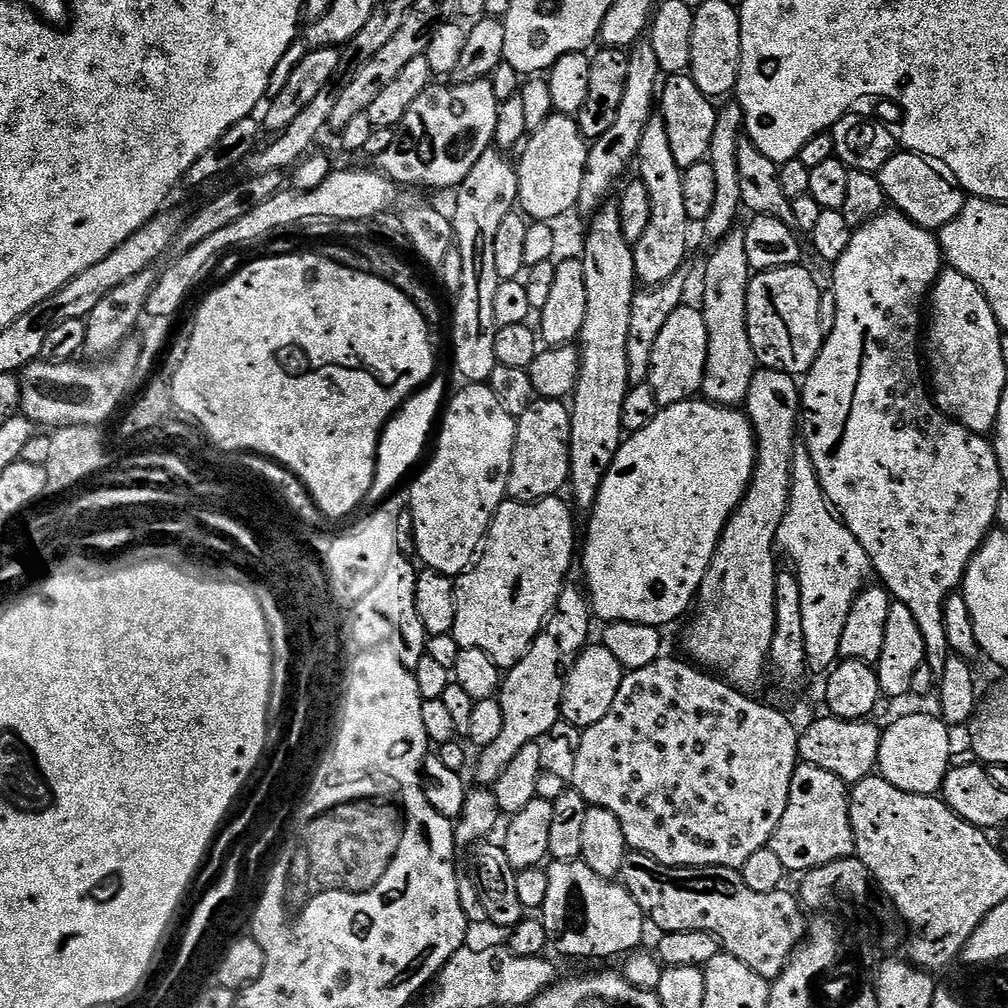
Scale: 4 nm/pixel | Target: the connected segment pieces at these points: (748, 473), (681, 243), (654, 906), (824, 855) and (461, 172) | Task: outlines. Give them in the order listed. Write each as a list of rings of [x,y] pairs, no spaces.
[[[703,398],[683,400],[677,404],[661,407],[660,413],[642,430],[631,433],[621,443],[616,451],[614,462],[604,476],[600,489],[596,495],[596,503],[590,509],[592,517],[588,520],[588,533],[582,536],[582,556],[584,552],[584,580],[592,615],[600,622],[634,622],[646,626],[665,626],[671,620],[676,620],[684,611],[693,607],[697,599],[702,578],[706,578],[706,570],[712,561],[712,555],[726,522],[736,511],[740,499],[744,496],[749,482],[752,480],[752,471],[756,465],[756,436],[752,432],[752,423],[743,411],[723,404],[711,404]]]
[[[653,114],[644,127],[642,140],[638,142],[638,150],[634,161],[638,179],[650,193],[650,222],[633,247],[636,279],[644,286],[664,284],[682,266],[685,257],[689,255],[688,227],[690,221],[686,214],[685,199],[682,198],[684,173],[674,162],[674,153],[670,150],[669,135],[664,129],[664,117]]]
[[[629,851],[622,862],[618,880],[632,895],[634,902],[638,902],[645,917],[651,923],[653,920],[661,928],[661,933],[682,930],[709,932],[715,940],[719,940],[723,951],[738,958],[738,962],[746,962],[746,966],[750,966],[754,974],[762,974],[762,978],[769,982],[782,974],[798,941],[806,932],[806,928],[803,928],[805,909],[792,892],[790,894],[787,890],[781,890],[758,894],[758,890],[750,890],[746,886],[746,882],[735,868],[668,868],[646,854]]]
[[[797,763],[796,773],[790,782],[786,814],[782,814],[782,822],[778,822],[778,830],[774,830],[770,845],[785,870],[803,874],[855,853],[856,843],[848,814],[849,791],[849,785],[830,774],[830,770],[818,770],[818,766]]]
[[[491,79],[464,80],[460,84],[436,83],[425,88],[418,98],[414,98],[414,102],[410,102],[410,110],[406,110],[402,122],[395,129],[396,141],[389,148],[382,149],[376,160],[375,167],[397,185],[421,184],[424,188],[455,190],[466,174],[470,174],[474,162],[478,162],[478,158],[493,147],[501,101],[494,98]]]

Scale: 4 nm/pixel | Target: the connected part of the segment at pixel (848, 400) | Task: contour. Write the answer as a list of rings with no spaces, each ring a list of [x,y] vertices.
[[[884,210],[865,220],[859,228],[853,231],[852,237],[850,238],[850,244],[846,246],[846,254],[842,254],[842,258],[838,258],[834,261],[833,268],[836,269],[832,272],[832,288],[830,288],[830,292],[831,295],[836,297],[836,317],[834,318],[834,326],[827,329],[824,338],[824,345],[820,347],[820,353],[814,362],[814,366],[806,373],[802,380],[802,391],[800,394],[800,402],[803,408],[802,444],[814,462],[814,470],[816,471],[817,478],[820,479],[820,485],[824,491],[824,497],[828,499],[829,505],[835,509],[840,519],[843,520],[844,524],[848,527],[850,534],[854,534],[854,538],[858,538],[858,542],[862,542],[862,550],[866,550],[866,554],[870,558],[873,573],[875,573],[877,577],[880,575],[879,583],[888,589],[893,601],[905,604],[905,606],[910,610],[910,614],[914,614],[914,622],[918,622],[918,630],[922,630],[922,638],[924,639],[924,663],[927,664],[928,669],[932,671],[933,677],[938,678],[942,674],[942,670],[946,670],[946,662],[950,655],[948,651],[948,643],[946,642],[946,626],[944,625],[944,603],[948,601],[949,596],[953,595],[953,593],[963,585],[964,575],[968,569],[968,563],[972,561],[972,555],[974,555],[982,546],[982,542],[988,537],[988,533],[993,531],[994,525],[996,524],[998,502],[1000,501],[1000,497],[1005,495],[1006,492],[1006,481],[1004,481],[1002,474],[1000,473],[1000,463],[996,457],[996,449],[993,441],[989,439],[987,435],[966,430],[961,424],[958,424],[948,416],[945,416],[944,413],[936,407],[936,401],[932,399],[925,381],[924,384],[920,381],[920,360],[922,364],[922,352],[921,349],[920,352],[916,349],[919,344],[920,347],[922,344],[922,320],[920,324],[920,307],[922,307],[923,304],[925,307],[926,301],[929,299],[932,291],[932,285],[935,284],[942,271],[942,253],[940,251],[939,239],[937,239],[929,229],[918,226],[910,218],[906,218],[900,212],[895,210]]]

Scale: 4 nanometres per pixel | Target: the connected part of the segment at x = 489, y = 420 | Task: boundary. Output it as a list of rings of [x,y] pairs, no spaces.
[[[468,382],[463,386],[465,388],[453,400],[451,397],[447,401],[442,419],[438,424],[440,441],[436,444],[436,453],[433,454],[432,461],[428,465],[425,463],[419,469],[420,477],[413,482],[412,493],[408,496],[410,506],[408,508],[413,520],[414,552],[416,556],[420,555],[419,563],[424,568],[432,568],[435,572],[441,572],[453,578],[469,571],[482,541],[488,535],[493,514],[499,510],[506,499],[517,422],[517,417],[502,410],[494,390],[489,388],[487,383]]]

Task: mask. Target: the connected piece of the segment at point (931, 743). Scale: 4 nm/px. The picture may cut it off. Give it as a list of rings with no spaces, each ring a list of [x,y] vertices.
[[[912,712],[909,716],[900,716],[889,728],[883,729],[878,750],[879,775],[890,786],[906,790],[910,794],[923,796],[937,795],[943,789],[944,779],[949,768],[953,767],[952,736],[949,725],[939,715],[927,716],[924,712]]]

